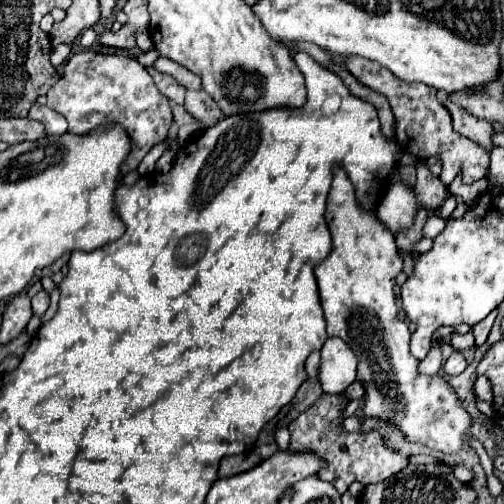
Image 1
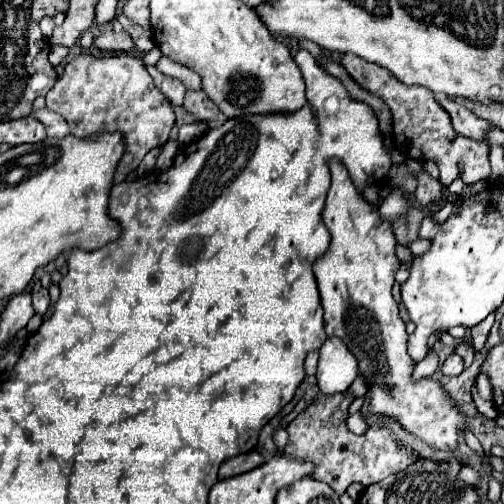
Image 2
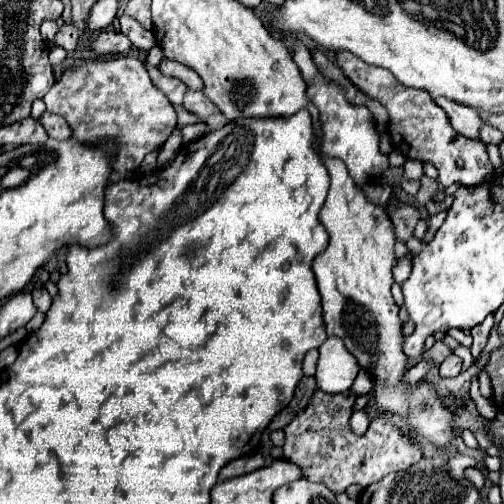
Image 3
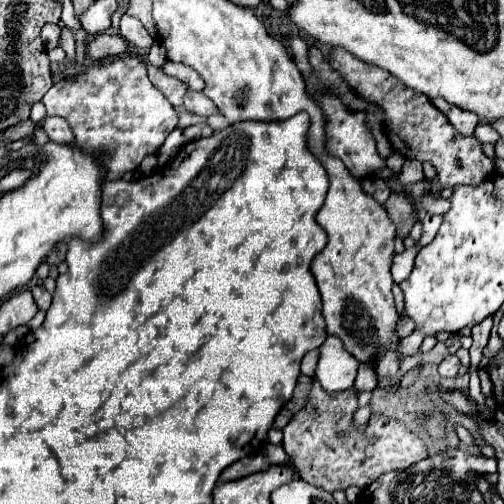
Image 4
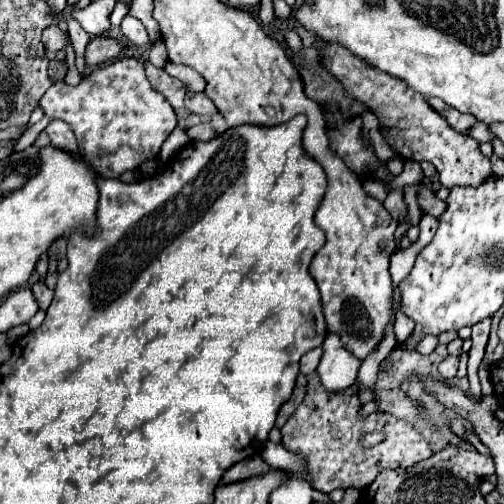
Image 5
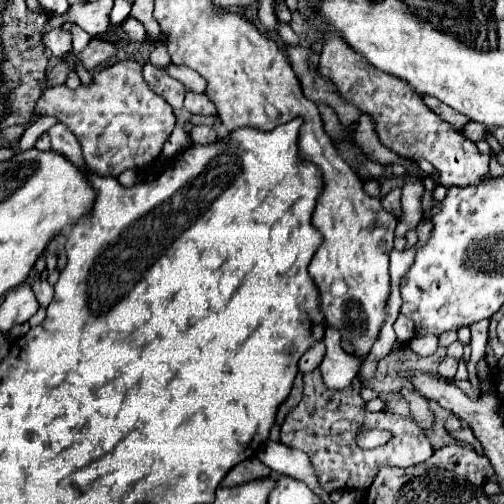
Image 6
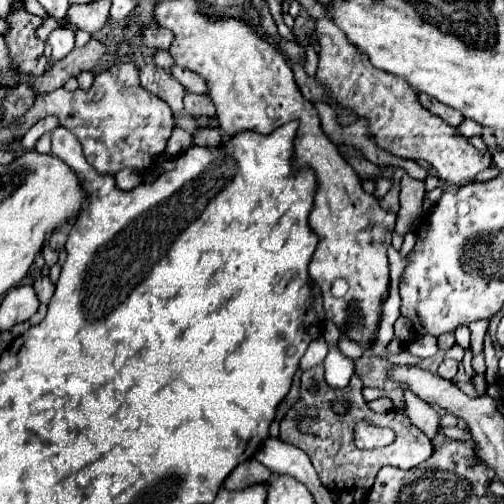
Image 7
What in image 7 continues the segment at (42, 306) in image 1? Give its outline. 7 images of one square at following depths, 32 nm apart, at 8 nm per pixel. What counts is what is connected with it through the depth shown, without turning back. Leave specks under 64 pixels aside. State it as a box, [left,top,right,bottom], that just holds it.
[34,276,54,304]

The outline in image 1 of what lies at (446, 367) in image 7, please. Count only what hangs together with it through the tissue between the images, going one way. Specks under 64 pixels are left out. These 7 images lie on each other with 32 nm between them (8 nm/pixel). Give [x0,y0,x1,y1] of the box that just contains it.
[444,350,466,376]

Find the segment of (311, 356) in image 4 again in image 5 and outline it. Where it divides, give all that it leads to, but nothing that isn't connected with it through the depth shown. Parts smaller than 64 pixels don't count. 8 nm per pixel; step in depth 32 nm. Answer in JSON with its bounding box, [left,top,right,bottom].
[300,346,322,376]

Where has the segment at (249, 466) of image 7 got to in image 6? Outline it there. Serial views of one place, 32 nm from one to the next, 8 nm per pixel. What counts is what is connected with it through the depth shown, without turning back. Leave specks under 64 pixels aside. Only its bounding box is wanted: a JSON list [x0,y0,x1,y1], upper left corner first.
[222,458,272,486]

